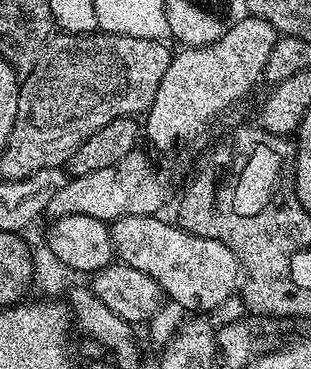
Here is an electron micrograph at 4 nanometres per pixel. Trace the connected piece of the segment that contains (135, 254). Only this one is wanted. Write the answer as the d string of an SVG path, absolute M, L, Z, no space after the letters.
M161 216L121 217L110 225L110 238L114 244L117 260L123 265L136 267L136 271L144 271L144 275L152 275L152 279L162 288L169 300L183 305L187 311L206 311L202 309L218 309L230 296L240 289L240 266L236 255L224 243L216 239L204 239L200 235L192 235L177 223L169 225L161 221Z

